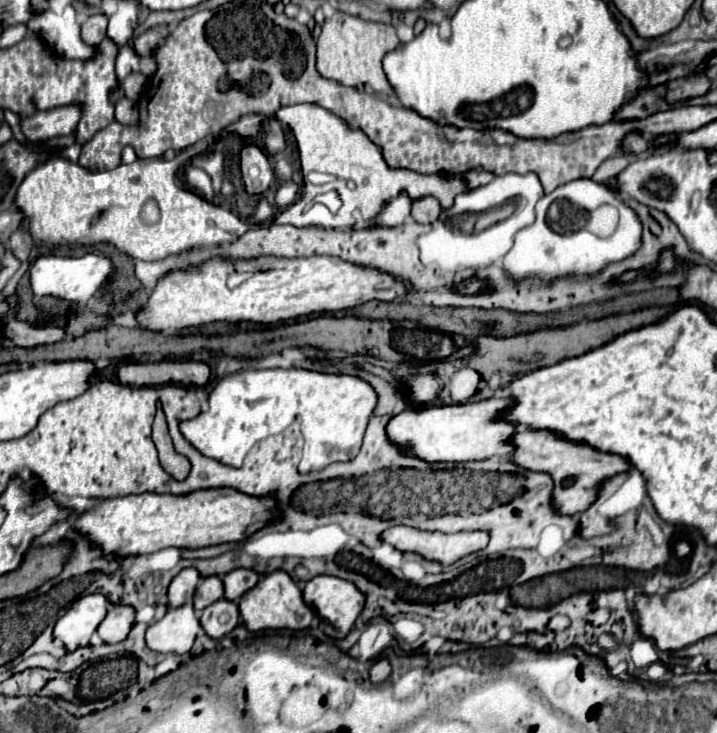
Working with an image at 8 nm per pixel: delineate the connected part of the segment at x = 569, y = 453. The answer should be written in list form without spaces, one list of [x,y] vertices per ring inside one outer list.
[[[520,425],[512,443],[516,445],[514,451],[514,463],[518,463],[524,469],[530,471],[546,471],[554,479],[554,503],[558,513],[562,515],[576,515],[586,511],[596,499],[598,491],[604,485],[604,481],[612,479],[614,475],[630,471],[630,463],[612,453],[602,453],[586,443],[570,441],[554,431],[546,429],[530,429],[528,425]]]

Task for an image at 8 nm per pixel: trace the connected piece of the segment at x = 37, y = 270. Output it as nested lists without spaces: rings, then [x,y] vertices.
[[[86,253],[84,257],[56,257],[44,255],[38,257],[30,267],[30,283],[36,297],[58,297],[72,303],[86,303],[92,295],[96,295],[108,281],[112,273],[112,263],[100,253]]]

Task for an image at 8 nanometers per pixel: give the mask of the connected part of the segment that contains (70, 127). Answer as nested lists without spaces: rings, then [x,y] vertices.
[[[68,103],[48,111],[36,111],[30,117],[22,119],[22,131],[28,141],[44,141],[52,137],[70,135],[82,117],[82,105]]]

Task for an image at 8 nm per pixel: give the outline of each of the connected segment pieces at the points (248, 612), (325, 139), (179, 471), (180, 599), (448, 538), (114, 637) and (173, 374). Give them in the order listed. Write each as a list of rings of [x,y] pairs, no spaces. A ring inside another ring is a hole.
[[[274,571],[264,575],[256,587],[246,591],[240,601],[240,615],[244,619],[244,625],[250,631],[262,631],[262,629],[306,629],[314,617],[314,611],[304,603],[302,591],[292,581],[292,577],[286,571]]]
[[[290,105],[282,107],[276,113],[278,119],[288,119],[291,130],[298,145],[300,169],[304,178],[302,198],[292,203],[288,209],[280,211],[276,215],[276,223],[290,223],[296,227],[324,227],[324,229],[348,229],[354,225],[356,215],[360,211],[362,203],[362,219],[372,221],[384,207],[384,203],[392,197],[396,197],[402,189],[408,191],[412,199],[420,199],[426,195],[434,195],[444,209],[448,209],[454,203],[454,197],[460,191],[466,191],[464,181],[458,177],[446,177],[446,175],[420,175],[416,171],[404,171],[404,169],[390,169],[384,163],[384,157],[380,149],[360,131],[350,129],[340,117],[334,113],[318,107],[318,105]],[[310,171],[318,171],[324,175],[330,175],[330,181],[324,185],[313,185],[307,179]],[[320,191],[336,191],[342,207],[338,213],[330,213],[328,207],[320,203],[312,203],[306,196],[318,194]]]
[[[158,411],[156,413],[156,419],[154,419],[154,431],[152,431],[152,439],[156,443],[156,449],[158,449],[158,457],[160,457],[160,465],[164,467],[164,471],[168,471],[174,479],[182,481],[186,479],[188,475],[188,459],[180,453],[176,453],[174,445],[172,445],[172,439],[168,435],[168,425],[166,425],[166,419],[164,419],[164,413]]]
[[[194,567],[182,569],[170,583],[168,587],[168,605],[170,607],[180,607],[188,597],[192,597],[196,585],[198,585],[200,573]]]
[[[390,527],[382,531],[382,541],[390,543],[398,551],[412,551],[424,559],[454,563],[456,559],[480,551],[488,545],[488,531],[460,531],[460,533],[438,533],[438,531],[418,531],[414,527]]]
[[[110,605],[108,615],[98,627],[98,635],[104,643],[124,641],[134,625],[134,607],[130,605]]]
[[[160,361],[160,363],[126,363],[118,367],[118,379],[124,385],[132,387],[158,387],[158,385],[184,385],[184,387],[202,387],[210,379],[210,367],[198,361]]]

